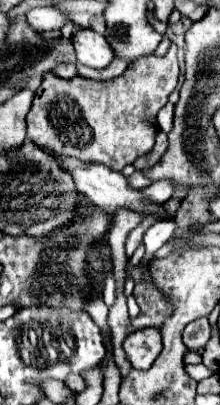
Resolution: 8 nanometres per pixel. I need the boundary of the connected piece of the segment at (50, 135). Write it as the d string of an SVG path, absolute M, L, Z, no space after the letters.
M174 43L166 57L140 57L120 77L108 81L86 77L58 79L48 73L36 91L26 119L28 139L54 153L122 171L126 165L132 165L138 157L152 151L158 135L156 115L168 103L168 95L176 85L178 63Z

